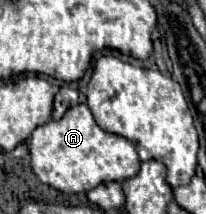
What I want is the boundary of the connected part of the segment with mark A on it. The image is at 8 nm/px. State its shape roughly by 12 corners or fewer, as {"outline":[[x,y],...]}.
{"outline":[[88,105],[36,127],[36,177],[62,193],[126,181],[134,145]]}

